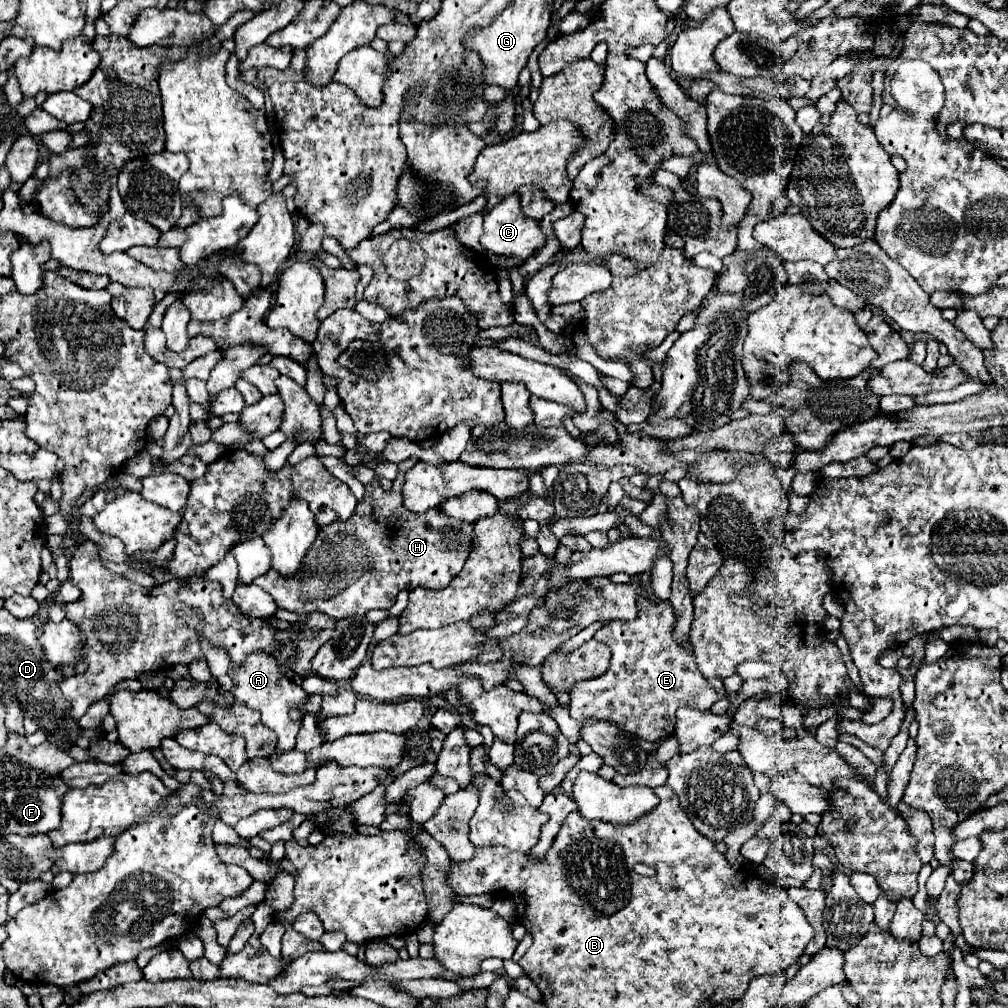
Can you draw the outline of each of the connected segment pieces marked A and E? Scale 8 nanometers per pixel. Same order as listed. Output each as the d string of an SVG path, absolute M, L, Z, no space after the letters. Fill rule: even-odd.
M200 638L200 648L210 666L212 676L218 680L220 690L232 692L236 696L236 700L244 702L246 706L250 706L254 710L260 710L262 724L268 726L270 730L274 730L278 736L276 752L294 750L300 722L292 722L288 714L290 714L290 706L292 704L302 706L304 700L308 698L308 694L292 678L282 676L282 670L278 666L278 662L274 660L274 656L270 656L268 652L252 652L252 656L248 656L248 660L244 660L244 664L240 668L230 668L230 660L226 658L224 648L216 648L214 644L208 644L208 640L204 640L204 638Z
M640 600L638 616L636 620L614 620L600 628L596 632L596 640L612 646L612 664L604 676L598 676L594 680L578 682L570 690L570 716L584 724L584 720L608 720L614 722L620 730L630 732L642 740L656 742L672 734L672 728L676 728L676 710L680 706L692 706L698 710L708 710L714 702L726 696L726 688L722 680L708 680L698 668L692 654L692 648L686 648L686 644L678 644L672 638L672 630L676 626L676 614L670 602L648 602Z

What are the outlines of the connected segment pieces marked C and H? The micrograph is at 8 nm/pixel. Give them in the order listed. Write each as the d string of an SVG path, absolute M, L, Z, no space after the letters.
M506 196L500 204L496 204L490 212L484 214L484 224L482 224L482 236L480 244L496 254L506 254L506 256L516 256L516 258L530 258L536 254L544 244L544 232L540 232L540 222L534 218L528 218L522 212L520 196Z
M416 456L398 464L398 476L390 492L384 492L378 480L364 484L366 494L356 506L356 512L346 522L336 522L320 528L314 546L304 556L304 564L300 564L300 572L292 576L292 580L284 580L284 576L276 576L276 572L268 570L264 576L256 578L254 584L264 588L278 608L296 612L296 614L310 614L310 612L324 612L332 618L346 618L352 614L364 616L368 610L374 608L392 608L400 590L414 590L414 588L444 588L464 566L468 552L472 552L472 524L452 520L444 516L440 508L432 508L424 516L412 514L402 506L400 490L404 484L404 474L418 462Z

